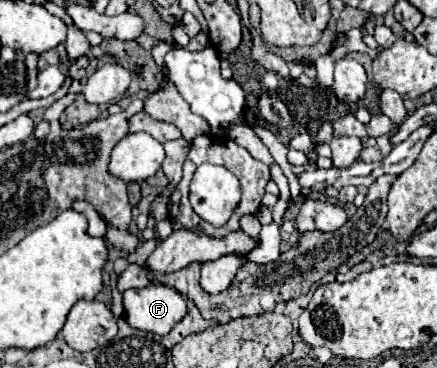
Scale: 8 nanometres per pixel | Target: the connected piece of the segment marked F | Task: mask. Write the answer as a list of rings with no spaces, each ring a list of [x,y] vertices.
[[[150,284],[124,292],[124,316],[136,330],[164,336],[186,316],[186,312],[184,296],[164,284]]]

